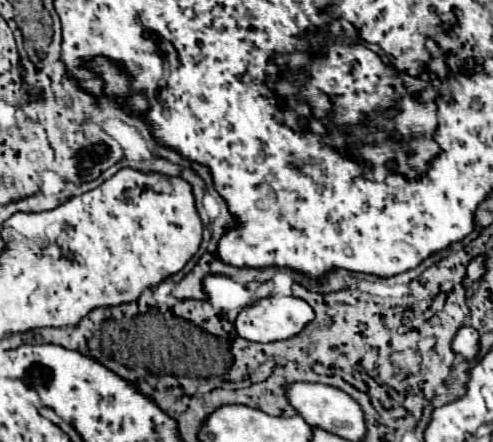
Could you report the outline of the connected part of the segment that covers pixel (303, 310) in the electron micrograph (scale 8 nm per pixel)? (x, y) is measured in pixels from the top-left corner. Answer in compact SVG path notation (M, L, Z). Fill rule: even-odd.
M282 296L282 298L260 298L254 304L246 306L234 322L236 334L250 340L250 342L274 342L274 340L286 340L294 334L298 334L308 322L314 320L314 310L300 298L294 296Z

